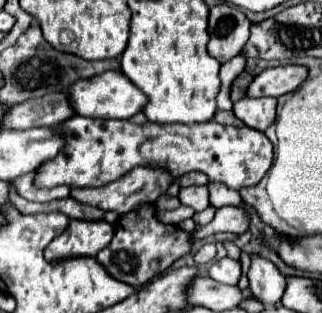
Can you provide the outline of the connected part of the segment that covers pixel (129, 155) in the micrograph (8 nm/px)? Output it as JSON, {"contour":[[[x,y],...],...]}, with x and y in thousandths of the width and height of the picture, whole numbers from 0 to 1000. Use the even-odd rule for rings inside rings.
{"contour":[[[236,364],[205,396],[186,396],[180,415],[205,428],[211,460],[180,505],[118,537],[112,588],[124,601],[168,601],[180,588],[211,588],[224,601],[317,594],[385,562],[416,530],[472,524],[528,543],[547,569],[590,543],[621,543],[652,581],[683,581],[720,607],[752,607],[764,594],[795,594],[839,543],[851,505],[851,466],[820,422],[770,403],[696,403],[665,383],[602,403],[472,390],[429,403],[398,383],[311,383]]]}

